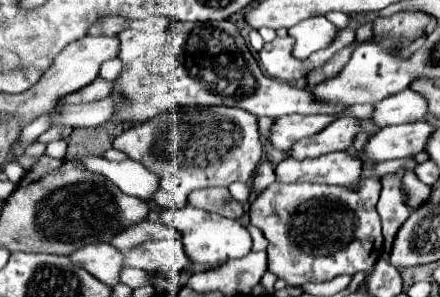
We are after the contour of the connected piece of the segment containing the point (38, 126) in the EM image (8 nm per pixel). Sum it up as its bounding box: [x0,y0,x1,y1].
[18,113,54,143]

